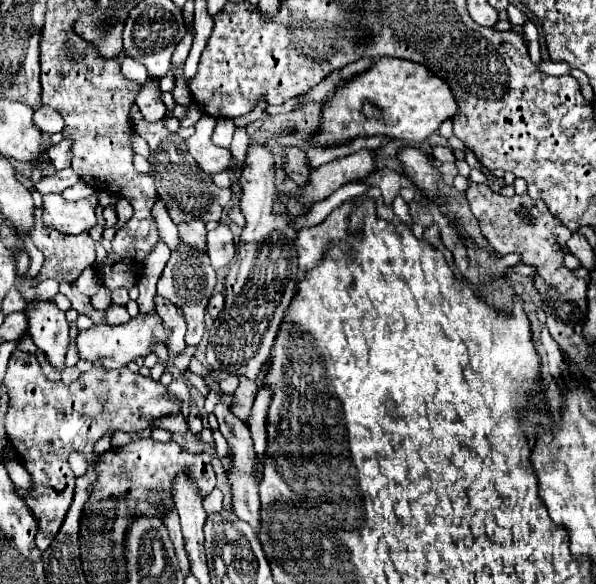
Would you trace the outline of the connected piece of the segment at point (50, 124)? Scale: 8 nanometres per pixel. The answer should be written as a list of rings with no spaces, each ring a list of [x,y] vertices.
[[[42,106],[36,112],[36,126],[44,134],[54,134],[54,132],[60,132],[64,128],[64,120],[60,118],[60,112],[56,112],[56,110],[48,108],[48,106]]]

